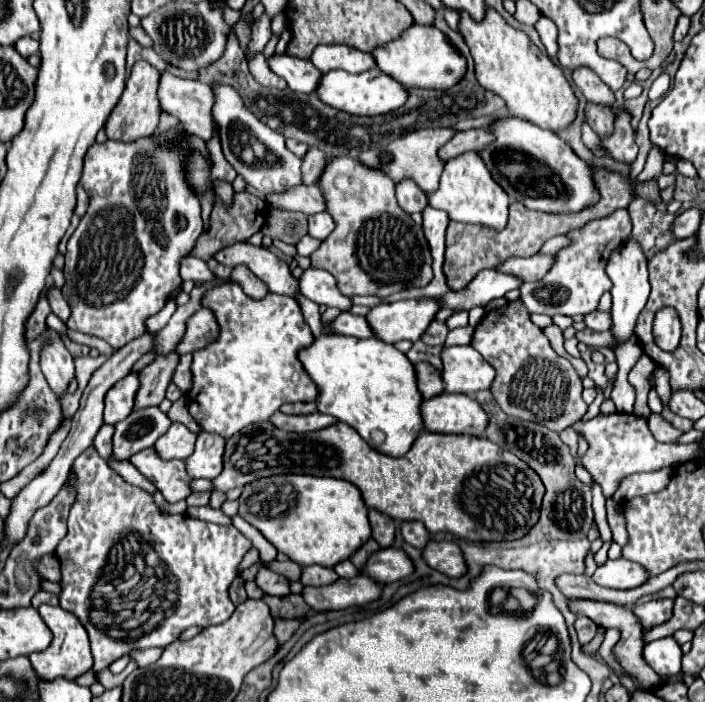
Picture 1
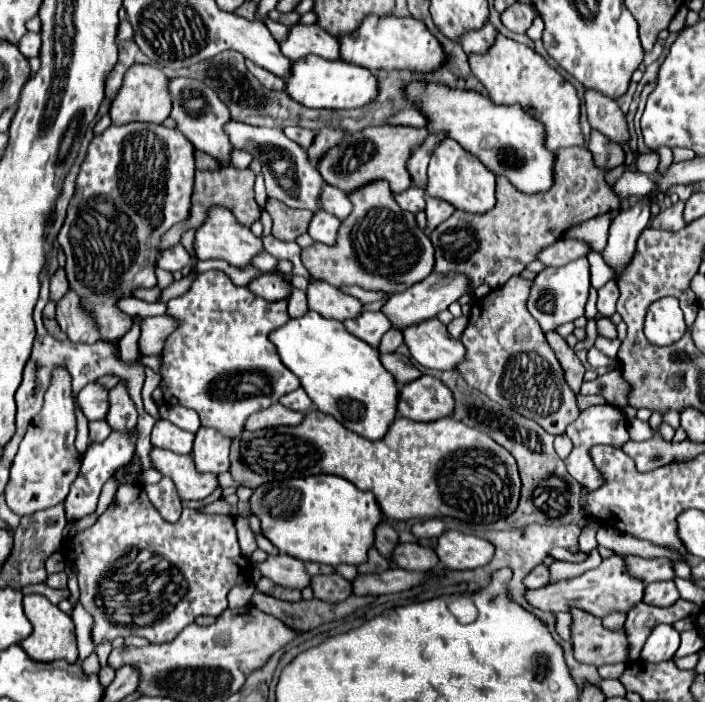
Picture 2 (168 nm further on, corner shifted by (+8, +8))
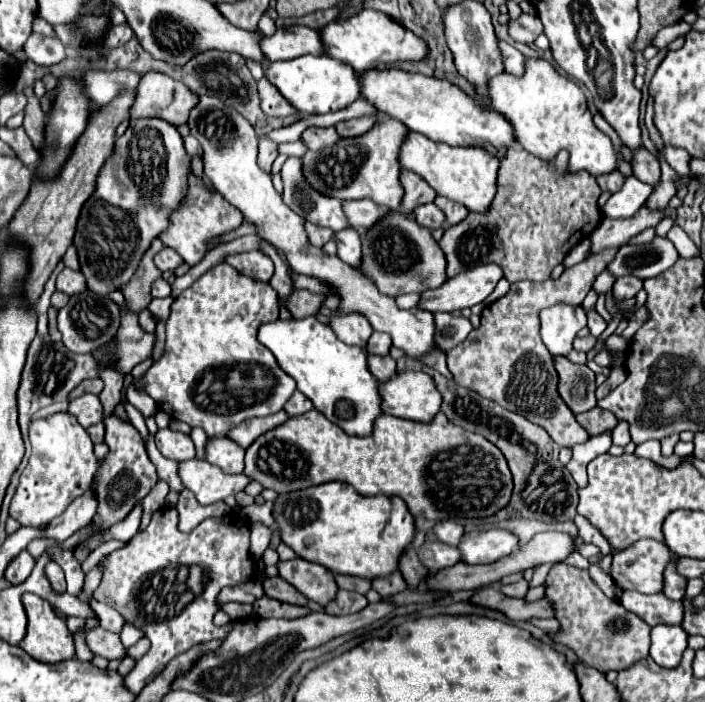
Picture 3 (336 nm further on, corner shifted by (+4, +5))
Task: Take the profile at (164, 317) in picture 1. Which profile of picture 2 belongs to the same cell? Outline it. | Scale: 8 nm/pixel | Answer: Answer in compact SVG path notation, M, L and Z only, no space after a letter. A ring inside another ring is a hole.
M134 318L134 324L119 342L120 356L125 362L133 362L140 355L138 338L140 336L140 318Z

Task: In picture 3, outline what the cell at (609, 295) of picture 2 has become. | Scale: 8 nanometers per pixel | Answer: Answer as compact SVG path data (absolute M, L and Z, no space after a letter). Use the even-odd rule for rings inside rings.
M628 275L628 277L616 279L616 283L614 283L614 287L612 287L612 295L614 295L614 299L620 303L620 301L634 299L640 289L642 289L642 279Z

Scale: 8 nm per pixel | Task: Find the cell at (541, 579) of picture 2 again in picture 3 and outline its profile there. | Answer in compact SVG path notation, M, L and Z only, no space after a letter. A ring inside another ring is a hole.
M526 579L518 581L518 583L510 583L510 585L502 585L502 593L510 595L510 597L524 597L528 593L530 583Z

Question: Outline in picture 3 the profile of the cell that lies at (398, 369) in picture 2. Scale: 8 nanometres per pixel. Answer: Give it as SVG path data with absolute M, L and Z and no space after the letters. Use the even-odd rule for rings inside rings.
M368 355L368 367L372 371L372 375L378 381L388 381L398 373L396 361L392 357L380 357L380 355Z

